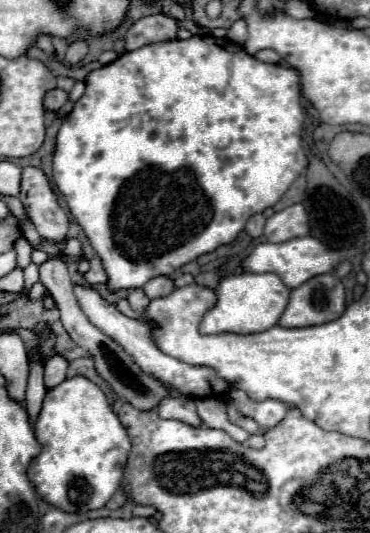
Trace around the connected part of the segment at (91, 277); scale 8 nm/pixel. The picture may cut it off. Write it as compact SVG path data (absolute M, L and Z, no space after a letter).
M93 257L93 259L91 259L91 267L89 267L89 271L87 271L83 277L85 277L85 283L87 283L87 285L105 283L105 271L103 271L103 265L101 265L99 257Z

